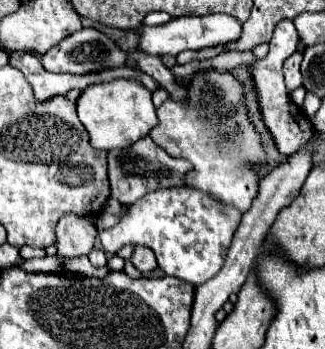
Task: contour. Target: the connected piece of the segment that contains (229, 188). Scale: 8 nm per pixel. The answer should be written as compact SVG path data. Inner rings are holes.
M213 70L199 74L187 90L187 106L167 98L157 108L159 124L151 128L149 136L171 156L185 158L193 164L195 172L189 174L187 186L203 190L219 202L235 204L241 212L247 212L259 190L259 174L265 170L265 152L259 134L247 120L243 88L229 72Z

